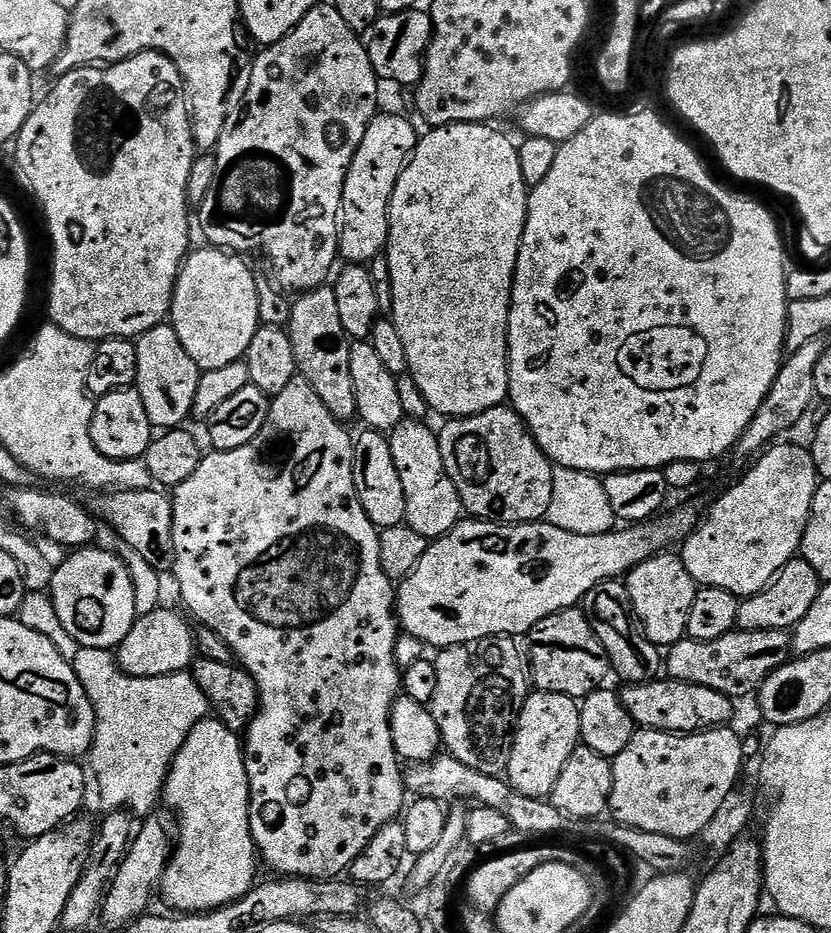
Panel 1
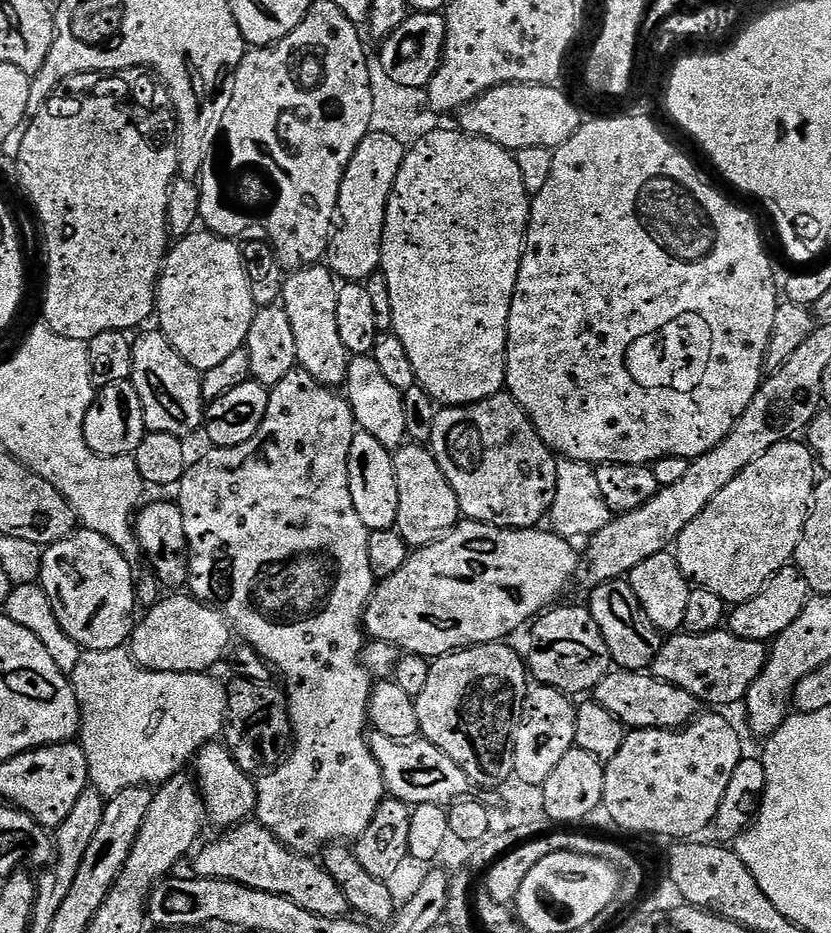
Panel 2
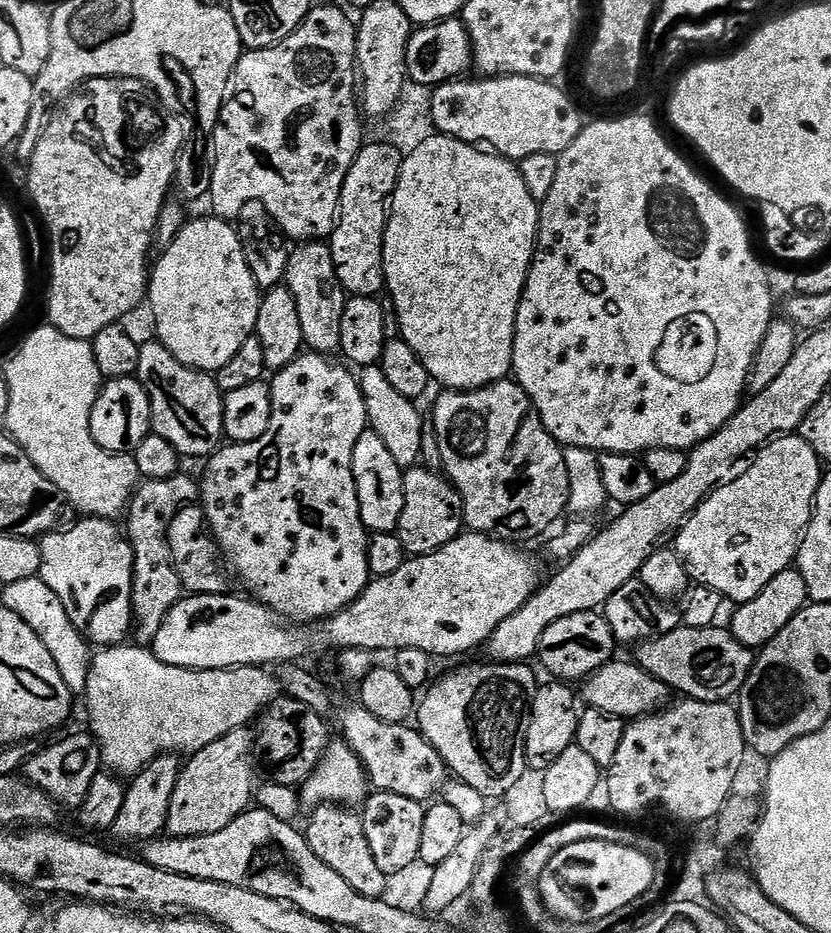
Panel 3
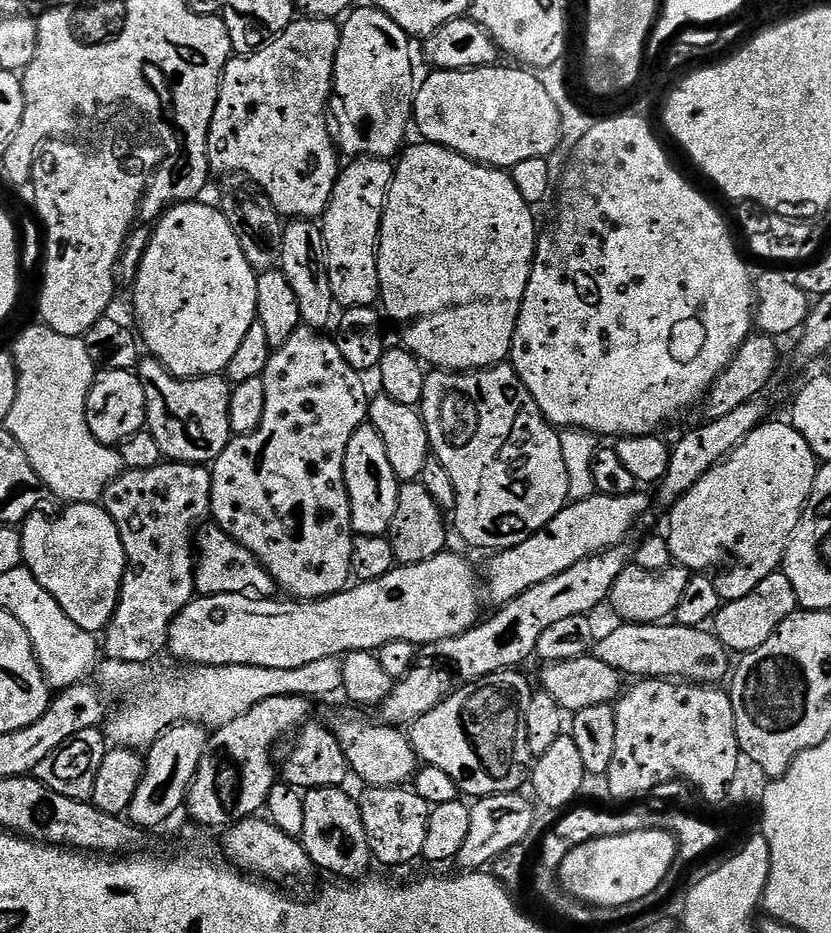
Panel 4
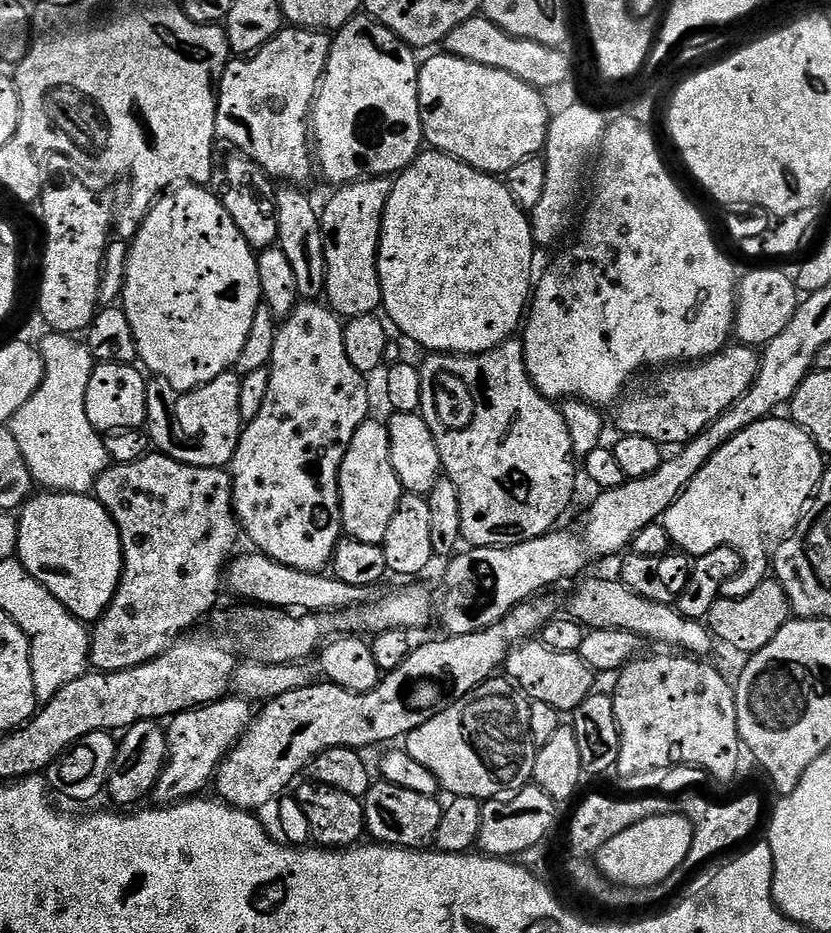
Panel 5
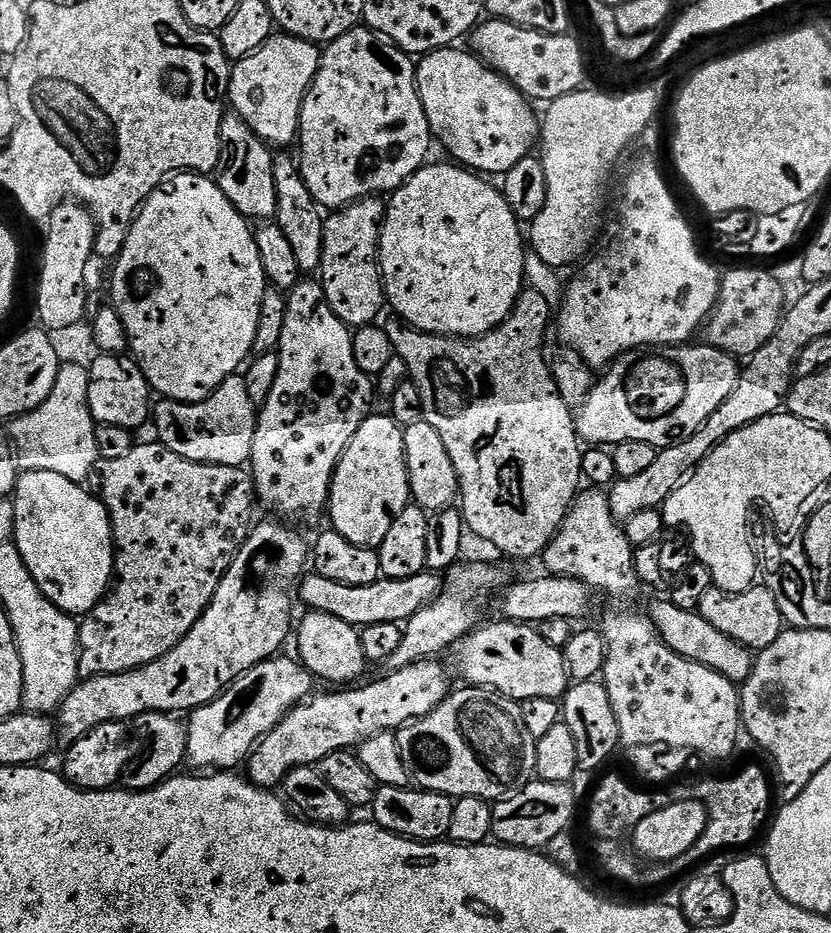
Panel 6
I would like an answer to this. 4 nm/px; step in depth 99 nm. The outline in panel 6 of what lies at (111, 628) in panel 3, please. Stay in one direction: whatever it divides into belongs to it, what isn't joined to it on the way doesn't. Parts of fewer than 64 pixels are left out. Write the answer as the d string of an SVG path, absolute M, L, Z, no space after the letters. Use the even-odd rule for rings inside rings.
M21 471L16 477L16 491L11 499L16 519L14 543L34 582L38 582L38 590L42 590L42 594L50 598L54 606L69 616L87 616L97 602L108 595L114 580L116 545L112 542L112 523L106 506L102 506L98 497L93 496L84 484L75 484L70 478L62 478L62 474L49 472Z

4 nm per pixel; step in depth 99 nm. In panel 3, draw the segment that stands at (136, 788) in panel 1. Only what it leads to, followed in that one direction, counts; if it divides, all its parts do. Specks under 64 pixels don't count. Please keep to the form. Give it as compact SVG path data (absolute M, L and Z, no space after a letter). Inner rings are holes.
M137 644L111 645L97 651L93 657L90 666L90 672L87 674L83 697L86 698L86 710L88 712L88 730L92 738L96 741L97 748L100 751L100 759L103 767L119 776L133 776L159 755L184 752L191 754L200 749L204 749L211 742L216 742L218 738L224 737L233 730L249 725L259 714L268 707L273 700L280 694L280 687L276 681L275 675L259 665L238 668L223 668L222 670L210 671L190 671L187 668L178 668L166 666L155 655L151 649Z

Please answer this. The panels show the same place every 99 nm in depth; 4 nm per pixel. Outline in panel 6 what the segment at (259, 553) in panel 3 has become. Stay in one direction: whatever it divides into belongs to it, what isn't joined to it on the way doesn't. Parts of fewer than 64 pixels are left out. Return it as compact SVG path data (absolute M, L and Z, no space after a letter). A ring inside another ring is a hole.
M312 278L301 279L300 283L293 286L287 293L287 298L286 322L282 325L282 338L280 339L280 347L278 349L280 353L278 378L274 378L274 390L270 390L270 398L266 398L266 402L259 405L258 408L250 471L252 483L256 488L257 501L263 507L265 504L266 507L273 508L276 512L293 512L296 516L308 516L311 512L323 513L327 509L328 495L332 489L332 476L336 473L338 462L342 458L346 446L350 446L350 438L354 438L354 434L358 434L358 426L362 426L364 419L373 411L372 396L374 397L374 384L367 374L362 370L358 370L358 362L354 362L352 332L347 324L343 324L340 321L338 314L334 314L334 310L330 310L330 302L326 302L323 284Z

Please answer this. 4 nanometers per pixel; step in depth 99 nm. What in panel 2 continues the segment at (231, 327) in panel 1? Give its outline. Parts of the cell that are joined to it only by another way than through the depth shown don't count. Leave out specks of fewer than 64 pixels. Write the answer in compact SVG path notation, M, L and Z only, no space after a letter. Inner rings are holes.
M193 230L192 233L177 239L164 257L164 267L160 270L160 282L156 286L155 315L160 316L159 331L165 338L203 374L218 366L234 350L245 347L250 334L250 322L256 317L257 304L250 294L250 282L244 269L244 254L241 245L227 236L217 236L207 230Z

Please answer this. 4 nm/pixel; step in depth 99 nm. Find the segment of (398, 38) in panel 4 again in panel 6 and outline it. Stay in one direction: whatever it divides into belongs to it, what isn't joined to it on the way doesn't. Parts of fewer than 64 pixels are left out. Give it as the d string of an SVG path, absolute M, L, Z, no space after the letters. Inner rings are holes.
M357 26L323 49L320 68L300 115L298 163L310 194L324 210L347 208L367 196L391 194L423 168L434 137L416 89L413 57L367 26Z

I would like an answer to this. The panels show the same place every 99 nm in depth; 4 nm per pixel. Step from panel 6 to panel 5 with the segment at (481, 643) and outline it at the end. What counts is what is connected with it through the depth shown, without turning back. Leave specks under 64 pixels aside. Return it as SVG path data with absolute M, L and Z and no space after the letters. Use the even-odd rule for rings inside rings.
M536 638L513 648L508 653L507 668L507 679L511 680L529 701L546 702L546 706L554 706L562 714L575 712L578 705L594 691L593 670L586 666L586 662L582 662L579 652L550 650L550 646Z

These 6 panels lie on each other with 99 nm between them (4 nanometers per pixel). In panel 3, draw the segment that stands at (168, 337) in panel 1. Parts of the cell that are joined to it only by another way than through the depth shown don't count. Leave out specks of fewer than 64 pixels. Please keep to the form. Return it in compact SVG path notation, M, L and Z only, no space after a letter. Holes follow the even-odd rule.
M159 342L140 344L136 379L150 398L152 432L166 438L181 457L207 458L217 451L216 439L224 436L224 398L215 375L186 366Z

